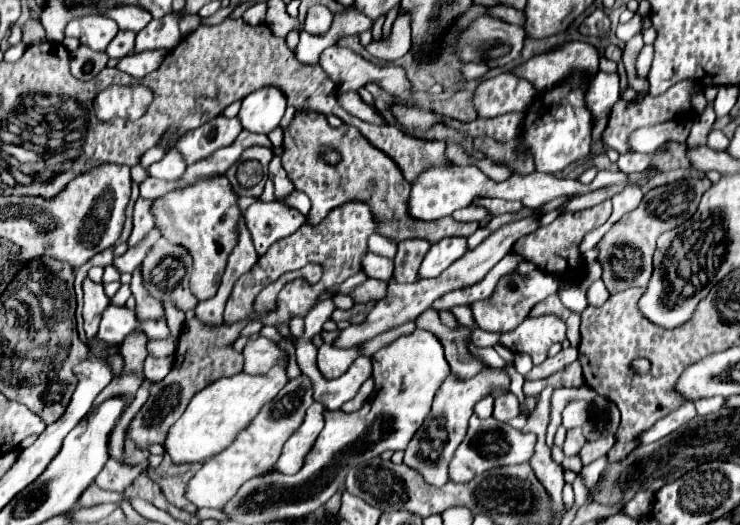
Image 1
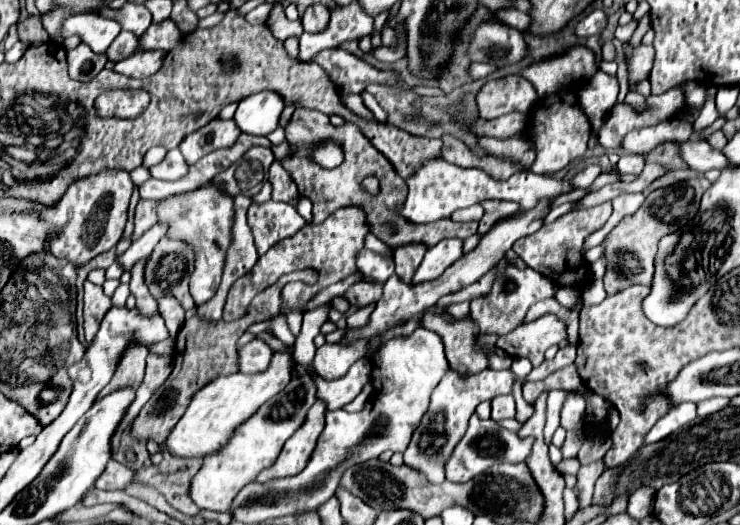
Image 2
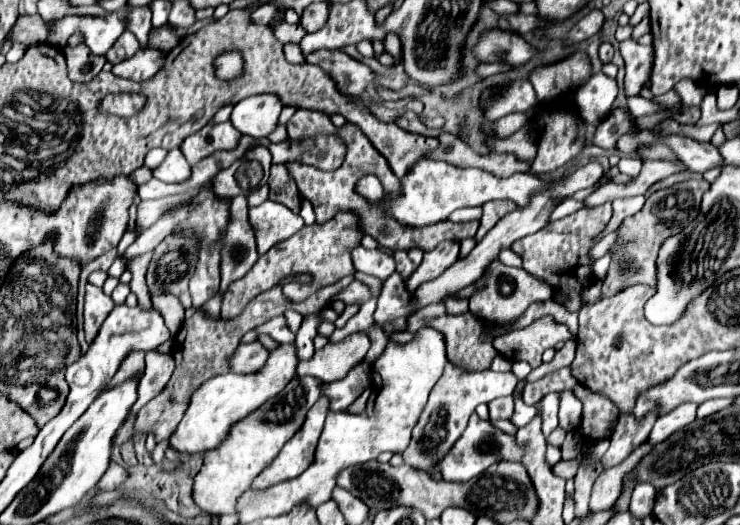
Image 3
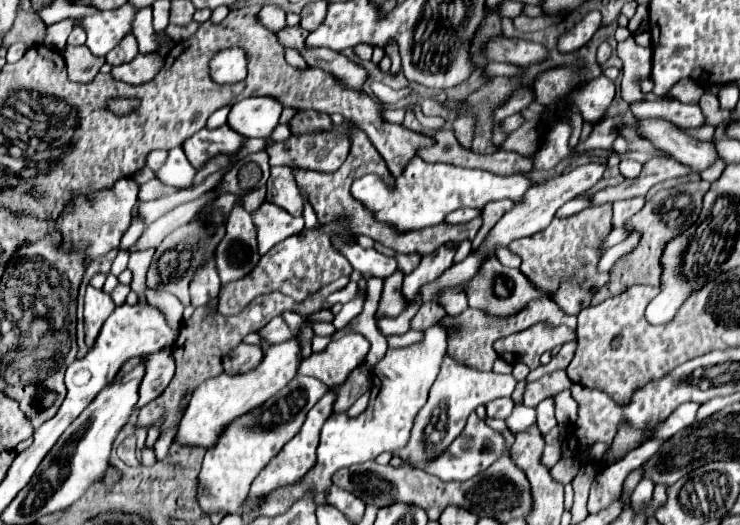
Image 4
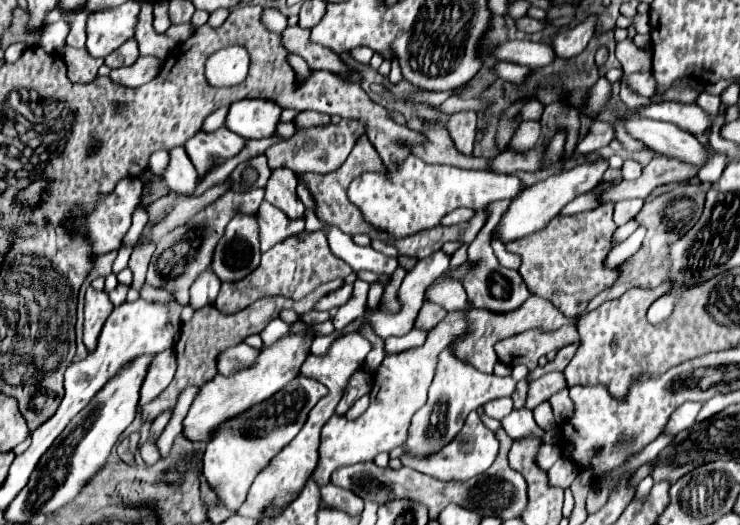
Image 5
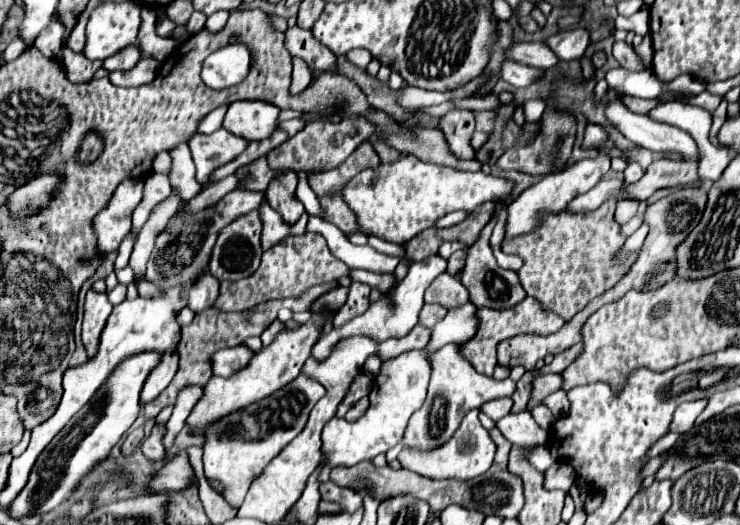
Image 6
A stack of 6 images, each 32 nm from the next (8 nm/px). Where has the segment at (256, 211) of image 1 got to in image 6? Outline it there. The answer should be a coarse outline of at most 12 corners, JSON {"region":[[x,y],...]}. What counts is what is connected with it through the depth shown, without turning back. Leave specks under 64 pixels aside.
{"region":[[262,204],[262,250],[290,234],[306,232],[308,214],[288,224],[270,204]]}

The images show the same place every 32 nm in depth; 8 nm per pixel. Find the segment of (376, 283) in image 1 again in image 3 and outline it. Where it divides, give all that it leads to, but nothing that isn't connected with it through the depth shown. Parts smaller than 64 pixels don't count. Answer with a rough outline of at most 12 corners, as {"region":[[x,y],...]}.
{"region":[[352,282],[332,300],[346,304],[364,304],[372,290],[362,282]]}

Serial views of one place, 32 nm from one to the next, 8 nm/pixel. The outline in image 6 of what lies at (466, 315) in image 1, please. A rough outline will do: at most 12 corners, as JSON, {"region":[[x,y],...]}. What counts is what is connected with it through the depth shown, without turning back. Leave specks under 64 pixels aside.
{"region":[[440,274],[426,290],[426,302],[446,310],[469,302],[458,278]]}

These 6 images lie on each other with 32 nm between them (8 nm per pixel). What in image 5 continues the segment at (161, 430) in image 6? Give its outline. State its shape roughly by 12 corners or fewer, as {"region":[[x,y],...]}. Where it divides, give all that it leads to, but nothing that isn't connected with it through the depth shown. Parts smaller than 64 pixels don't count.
{"region":[[147,440],[140,448],[143,460],[149,465],[161,459],[156,442]]}

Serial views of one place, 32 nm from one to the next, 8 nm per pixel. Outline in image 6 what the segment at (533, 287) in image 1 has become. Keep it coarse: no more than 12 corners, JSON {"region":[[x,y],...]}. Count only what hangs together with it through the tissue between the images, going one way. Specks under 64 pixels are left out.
{"region":[[506,202],[468,248],[460,280],[476,308],[506,310],[526,298],[516,272],[496,264],[490,234]]}

